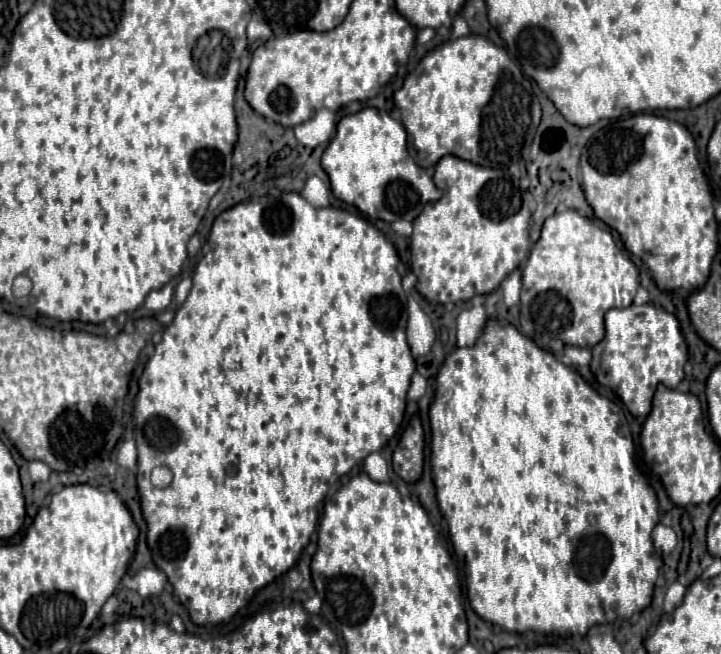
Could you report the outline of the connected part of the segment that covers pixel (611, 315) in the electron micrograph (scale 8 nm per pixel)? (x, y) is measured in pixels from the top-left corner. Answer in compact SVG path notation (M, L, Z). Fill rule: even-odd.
M652 303L630 305L624 309L610 309L604 315L606 337L612 341L600 341L592 347L590 369L598 383L610 387L626 403L628 411L636 417L646 417L650 413L652 395L658 383L666 387L676 387L684 377L684 363L688 359L688 347L680 333L678 319L656 309Z

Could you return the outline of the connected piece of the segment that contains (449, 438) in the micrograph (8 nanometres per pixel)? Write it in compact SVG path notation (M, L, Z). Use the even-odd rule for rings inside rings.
M488 319L482 335L472 347L458 347L452 351L436 375L436 393L430 403L430 465L434 473L436 499L444 519L450 527L450 539L455 554L466 560L466 585L472 609L486 621L510 629L540 631L540 633L580 633L584 635L590 625L612 625L618 617L628 619L632 613L642 611L652 601L654 581L662 567L662 555L652 545L652 529L658 519L658 501L646 477L636 469L634 443L628 421L620 405L598 395L584 377L560 363L550 351L540 349L530 337L518 333L514 325L502 325L498 319Z

